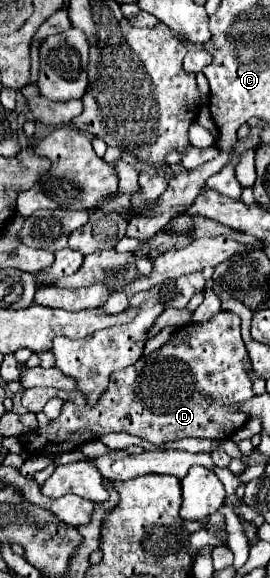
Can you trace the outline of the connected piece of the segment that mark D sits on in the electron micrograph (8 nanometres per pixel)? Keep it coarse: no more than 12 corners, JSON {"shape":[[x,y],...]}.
{"shape":[[217,311],[115,371],[95,405],[17,439],[63,455],[113,431],[231,439],[253,397]]}

